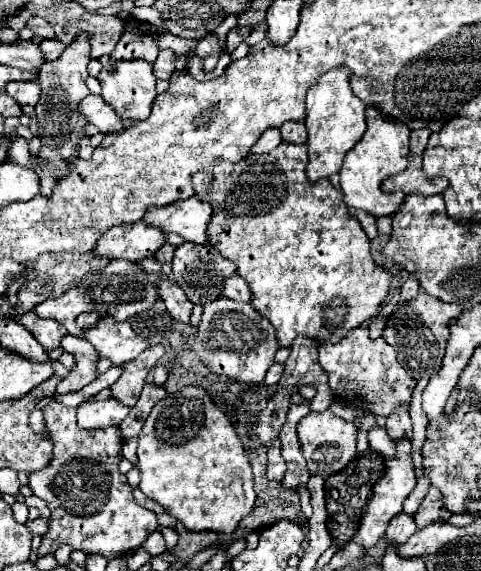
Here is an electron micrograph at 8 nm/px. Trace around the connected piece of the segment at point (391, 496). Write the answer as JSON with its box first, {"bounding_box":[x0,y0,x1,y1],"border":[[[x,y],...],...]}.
{"bounding_box":[354,438,416,548],"border":[[[400,438],[396,442],[396,456],[394,458],[386,458],[384,460],[384,476],[374,484],[374,494],[366,504],[366,510],[362,514],[358,532],[354,536],[354,542],[358,542],[364,548],[374,546],[386,532],[386,526],[390,524],[390,520],[402,512],[402,502],[406,500],[408,492],[416,486],[416,474],[414,474],[414,466],[412,466],[412,456],[410,456],[410,440],[408,438]]]}

